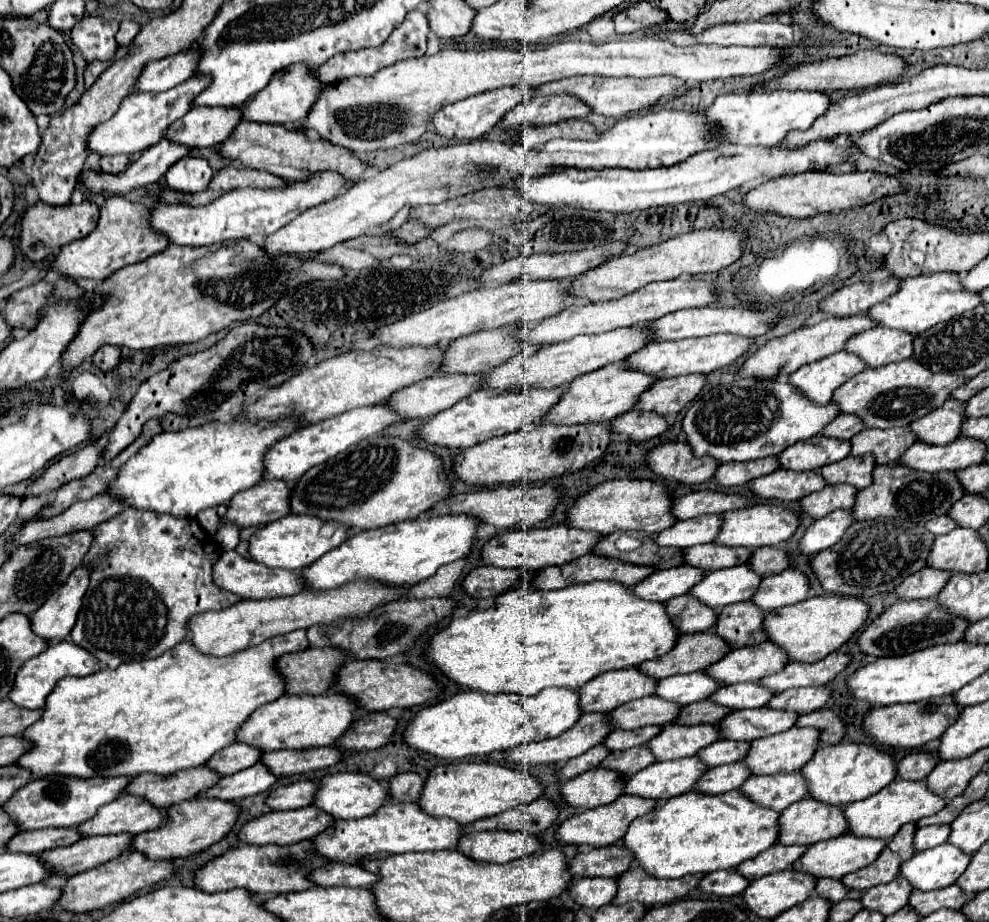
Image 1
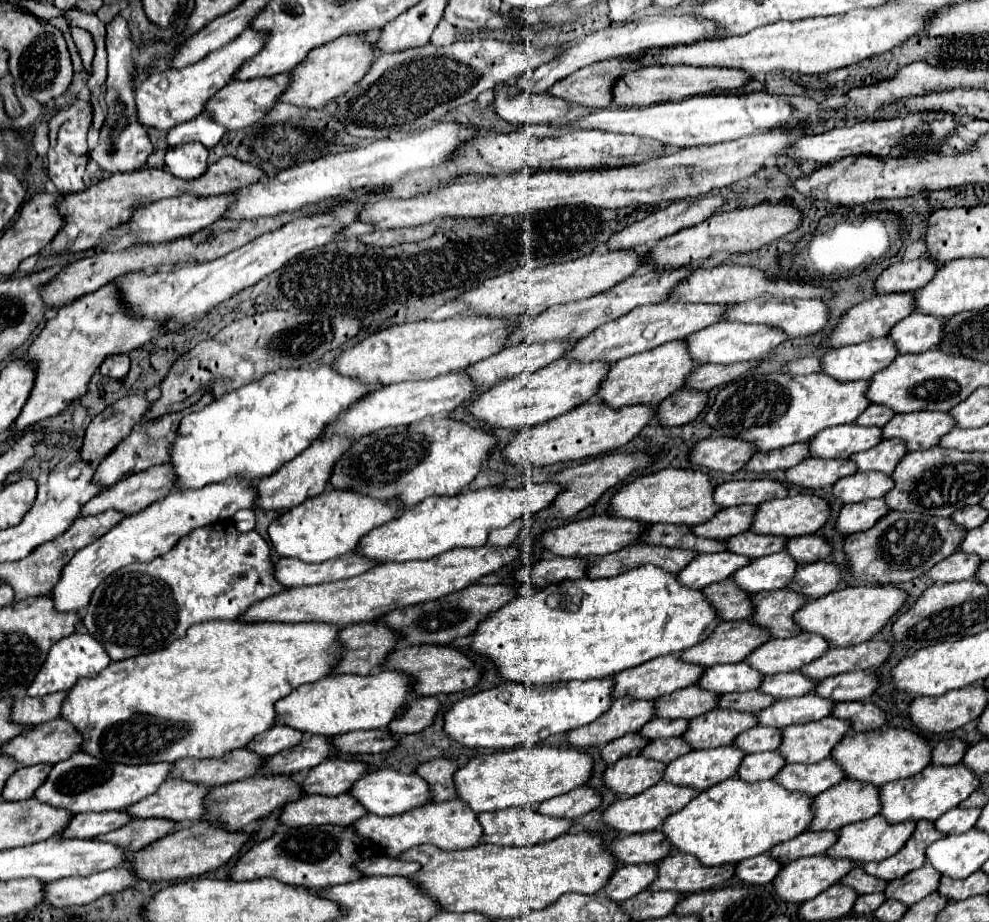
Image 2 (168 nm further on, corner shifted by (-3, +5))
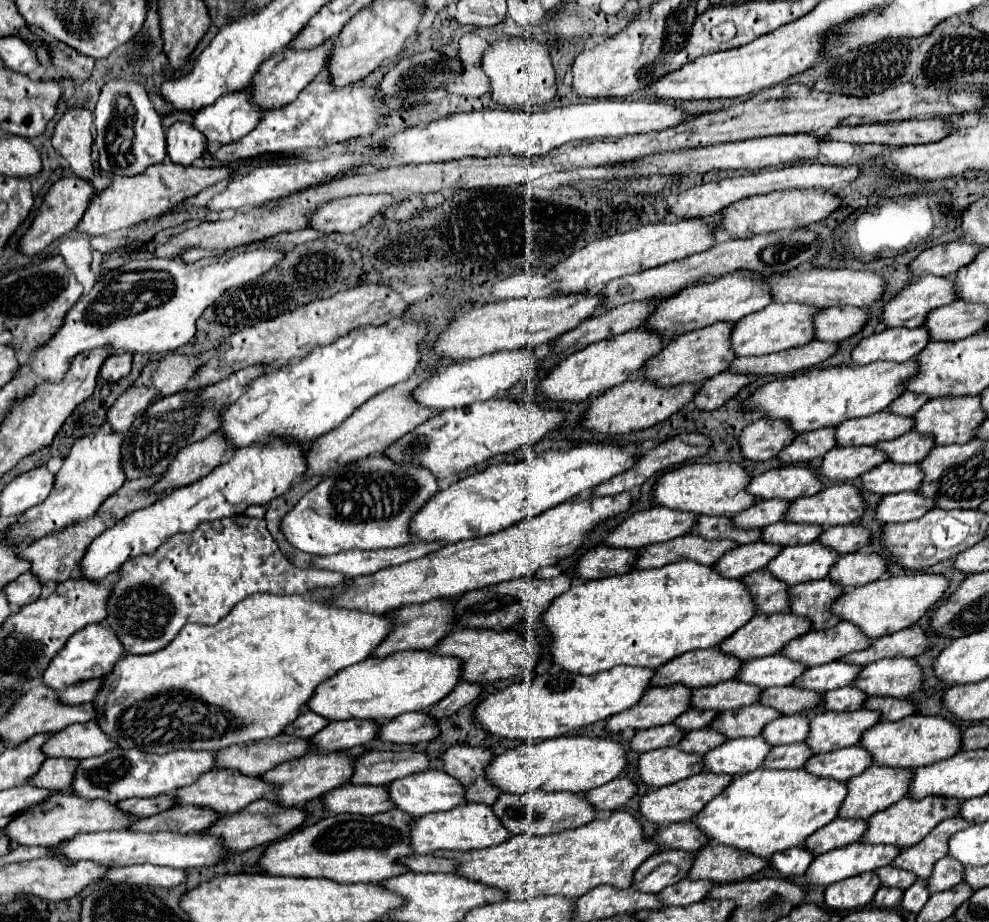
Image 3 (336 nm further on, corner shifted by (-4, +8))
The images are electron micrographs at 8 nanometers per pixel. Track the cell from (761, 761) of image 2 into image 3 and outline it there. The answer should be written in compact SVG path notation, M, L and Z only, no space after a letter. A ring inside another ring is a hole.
M786 744L786 746L774 746L770 756L764 762L764 768L776 768L776 770L790 770L790 768L804 768L806 760L814 752L808 744Z

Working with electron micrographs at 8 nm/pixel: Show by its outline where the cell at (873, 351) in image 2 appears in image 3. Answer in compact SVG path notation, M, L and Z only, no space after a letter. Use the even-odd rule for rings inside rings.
M926 326L918 328L888 328L884 332L864 338L852 352L854 364L870 364L876 360L906 362L930 342Z

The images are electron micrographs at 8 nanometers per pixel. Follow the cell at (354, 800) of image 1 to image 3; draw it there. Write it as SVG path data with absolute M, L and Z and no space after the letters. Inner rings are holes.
M428 770L394 780L388 784L388 790L392 802L414 818L466 804L466 792L462 784L440 770Z

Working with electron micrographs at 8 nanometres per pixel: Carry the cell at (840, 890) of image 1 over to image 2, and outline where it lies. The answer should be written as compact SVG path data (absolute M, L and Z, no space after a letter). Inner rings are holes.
M863 867L851 869L839 883L847 885L847 887L853 887L859 895L863 895L863 893L877 893L877 891L881 893L885 889L885 885L887 885L887 881L879 881L877 877L867 875L863 871Z

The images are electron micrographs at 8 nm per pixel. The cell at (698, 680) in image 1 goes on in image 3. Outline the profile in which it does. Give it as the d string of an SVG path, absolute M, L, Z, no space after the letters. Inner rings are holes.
M774 654L774 656L746 660L742 664L738 680L756 684L760 688L772 688L772 686L782 686L782 684L774 684L774 682L798 680L798 676L802 672L806 672L804 664L794 664L794 660L786 660L782 654Z

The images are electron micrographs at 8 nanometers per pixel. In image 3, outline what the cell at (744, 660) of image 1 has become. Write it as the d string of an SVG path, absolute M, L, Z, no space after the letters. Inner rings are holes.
M840 622L830 630L810 632L800 638L794 638L788 646L784 646L782 654L812 668L836 662L840 660L840 656L846 656L850 652L870 648L870 644L872 638L860 632L856 624Z

